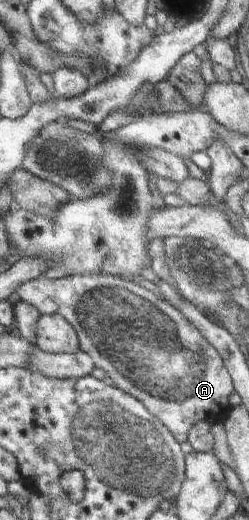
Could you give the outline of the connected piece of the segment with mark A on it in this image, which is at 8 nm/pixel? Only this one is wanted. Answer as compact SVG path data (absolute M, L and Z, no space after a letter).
M85 273L54 280L40 276L25 281L17 289L16 300L35 307L39 316L60 314L75 330L79 351L87 353L94 367L105 373L106 382L137 399L165 425L177 443L186 440L187 432L197 421L215 423L227 419L232 408L228 397L233 392L233 385L221 357L177 309L151 291L111 275Z

